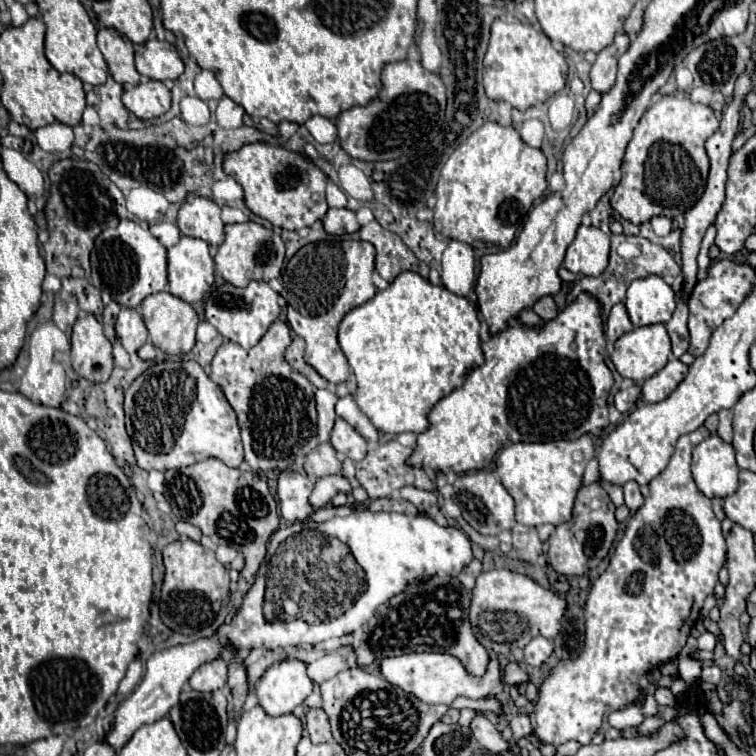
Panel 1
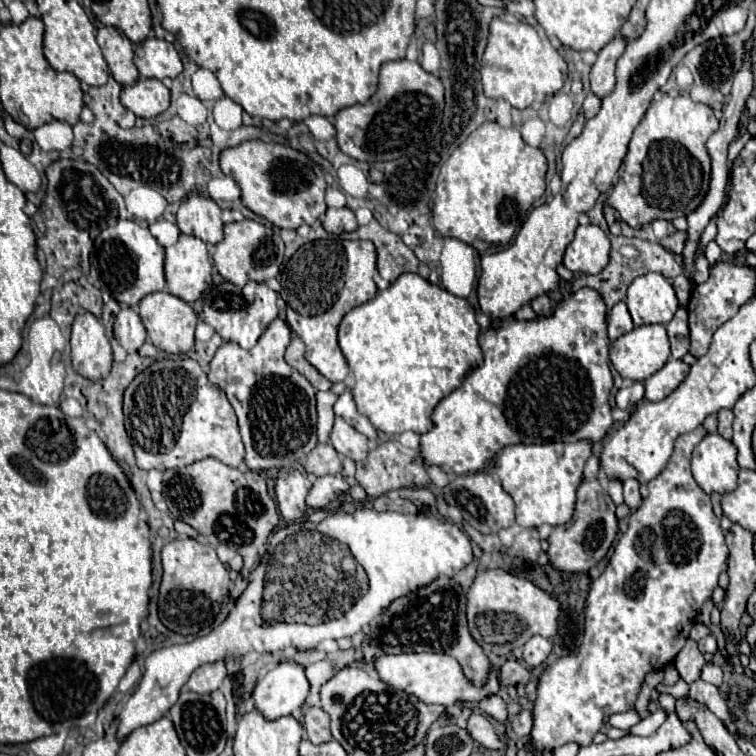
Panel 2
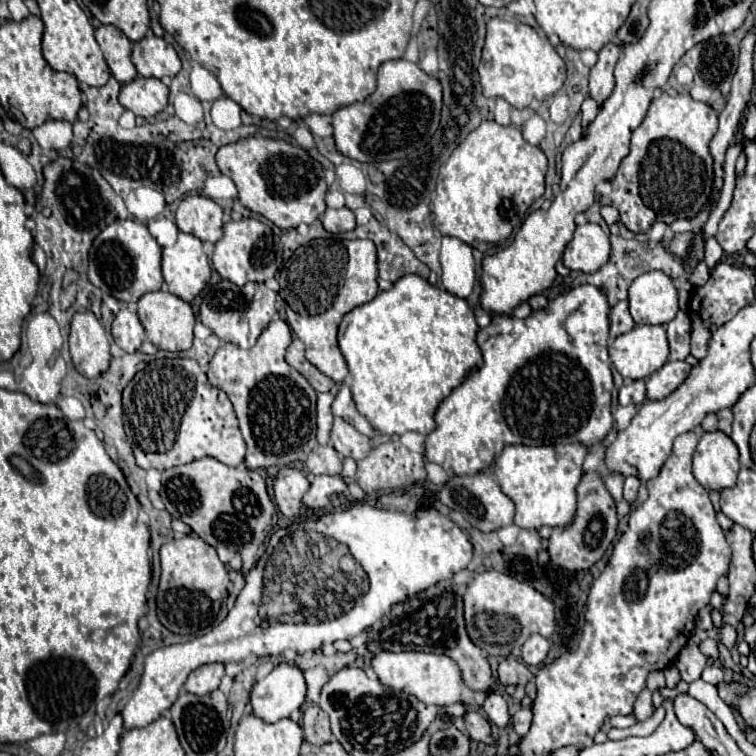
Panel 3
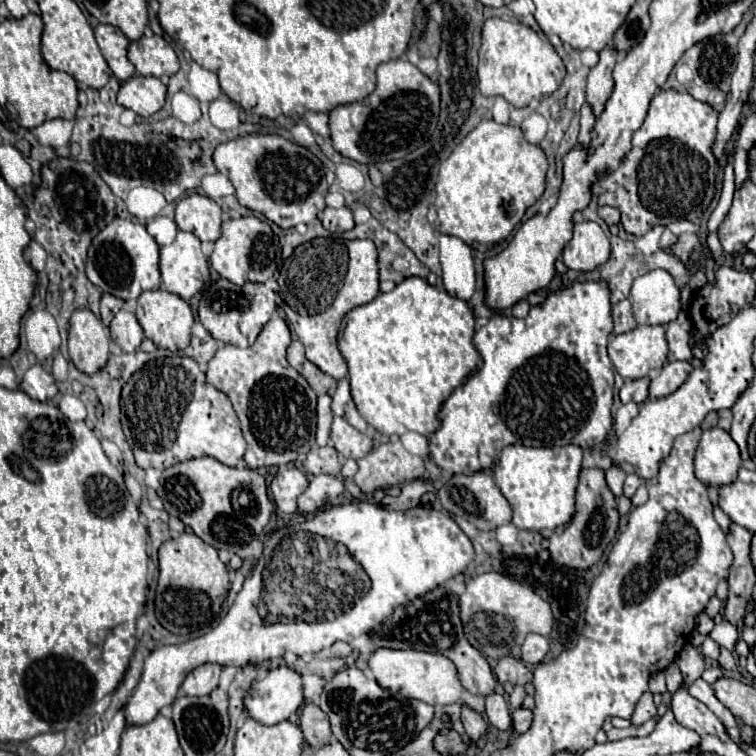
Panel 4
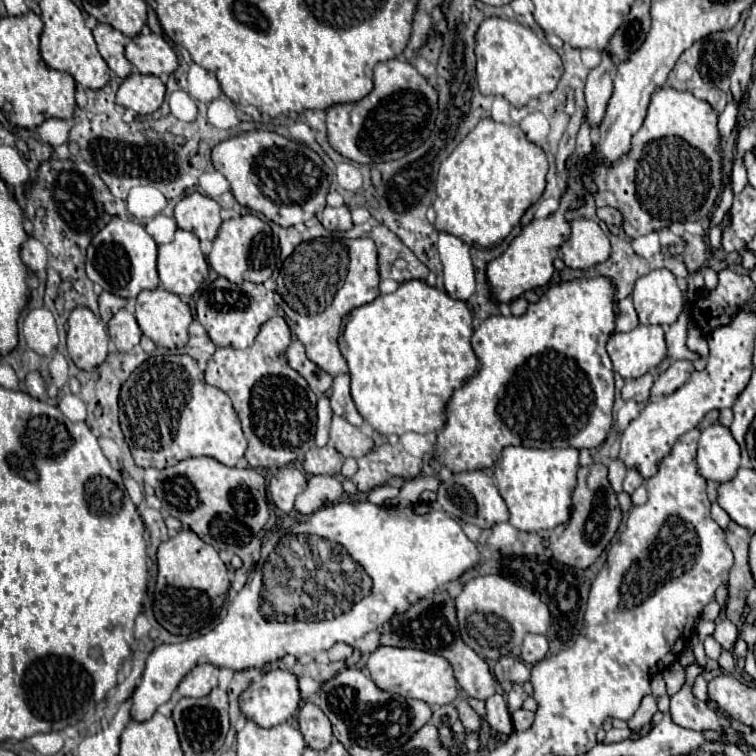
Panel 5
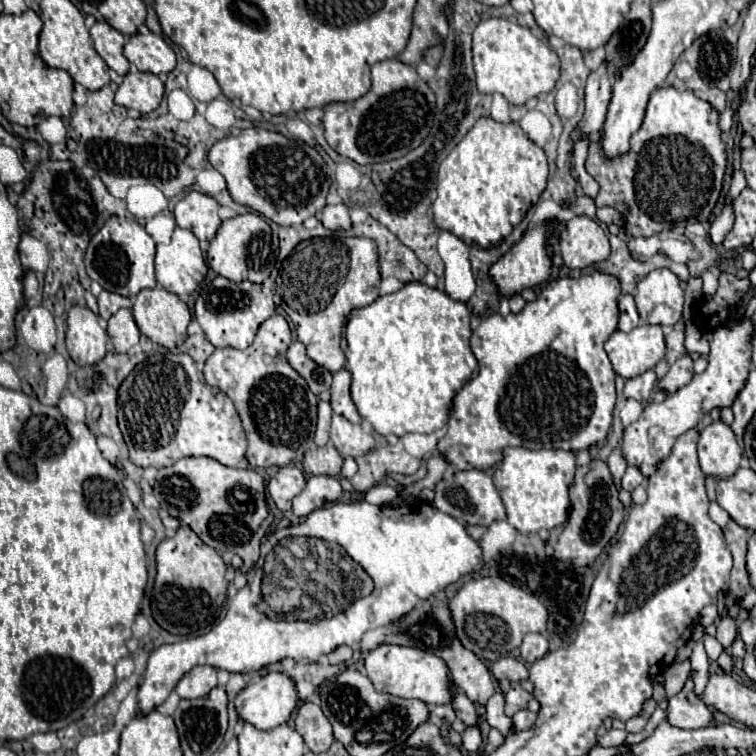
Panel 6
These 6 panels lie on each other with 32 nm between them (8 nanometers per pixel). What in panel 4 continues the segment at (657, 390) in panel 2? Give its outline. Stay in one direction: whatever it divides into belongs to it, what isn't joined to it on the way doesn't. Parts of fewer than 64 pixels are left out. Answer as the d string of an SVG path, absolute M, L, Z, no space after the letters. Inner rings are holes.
M676 360L672 364L666 364L656 374L652 374L650 398L664 398L664 396L672 394L676 388L680 388L686 382L690 372L692 372L690 362L678 362Z

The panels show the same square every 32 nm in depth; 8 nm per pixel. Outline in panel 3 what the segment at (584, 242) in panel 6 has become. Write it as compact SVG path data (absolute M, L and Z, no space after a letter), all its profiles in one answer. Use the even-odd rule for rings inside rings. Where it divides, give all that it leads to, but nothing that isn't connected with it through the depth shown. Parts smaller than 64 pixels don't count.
M586 222L576 226L572 242L566 246L562 262L570 270L578 272L596 272L608 262L610 256L610 240L604 230L594 224Z

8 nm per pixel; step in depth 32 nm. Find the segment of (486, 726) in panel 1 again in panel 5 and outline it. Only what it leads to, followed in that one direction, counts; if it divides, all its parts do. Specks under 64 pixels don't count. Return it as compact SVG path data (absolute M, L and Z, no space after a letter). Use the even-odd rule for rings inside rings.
M460 698L456 708L458 708L458 716L460 716L466 732L478 732L480 730L480 716L474 712L474 708L468 704L468 700Z

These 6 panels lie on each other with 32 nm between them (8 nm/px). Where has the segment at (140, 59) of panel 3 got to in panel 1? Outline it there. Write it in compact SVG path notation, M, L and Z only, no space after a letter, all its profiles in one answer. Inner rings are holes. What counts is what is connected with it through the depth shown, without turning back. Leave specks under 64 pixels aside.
M146 40L144 44L136 44L136 68L142 76L146 78L154 78L154 80L176 80L182 72L184 72L184 64L174 48L174 44L166 42L166 40Z

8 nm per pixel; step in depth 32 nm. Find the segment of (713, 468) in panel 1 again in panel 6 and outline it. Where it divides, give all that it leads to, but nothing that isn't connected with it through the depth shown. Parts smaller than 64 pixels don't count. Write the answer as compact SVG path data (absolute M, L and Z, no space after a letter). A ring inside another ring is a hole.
M722 420L712 422L700 432L698 440L698 458L702 472L714 478L732 476L742 458L742 448L736 442L736 436L728 424Z

